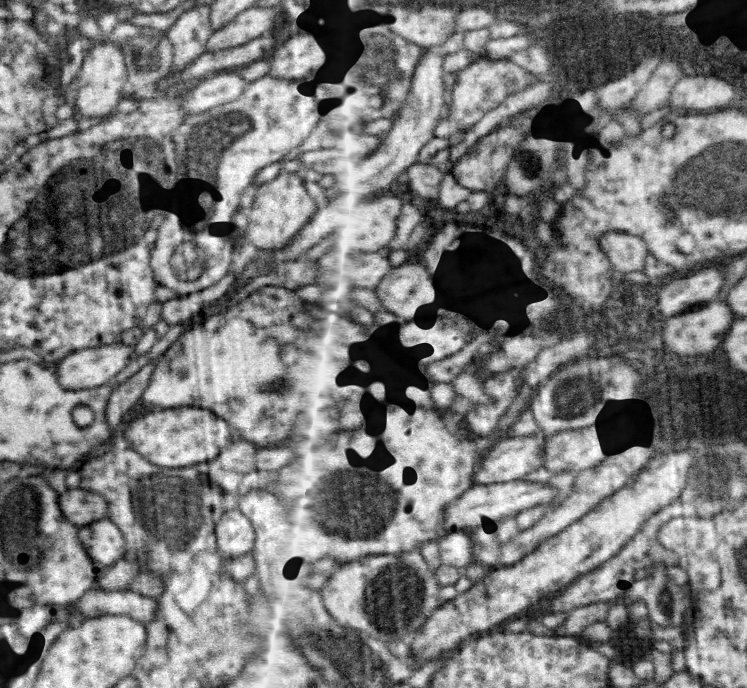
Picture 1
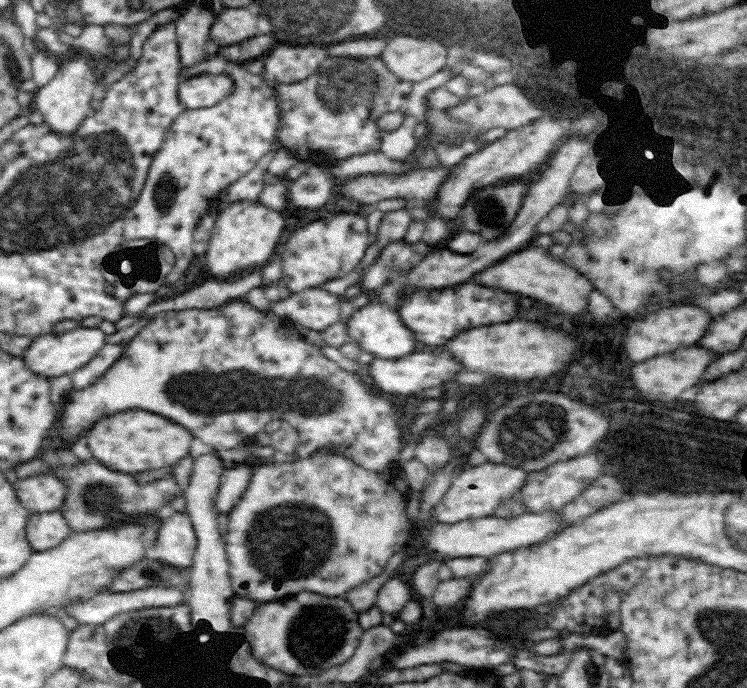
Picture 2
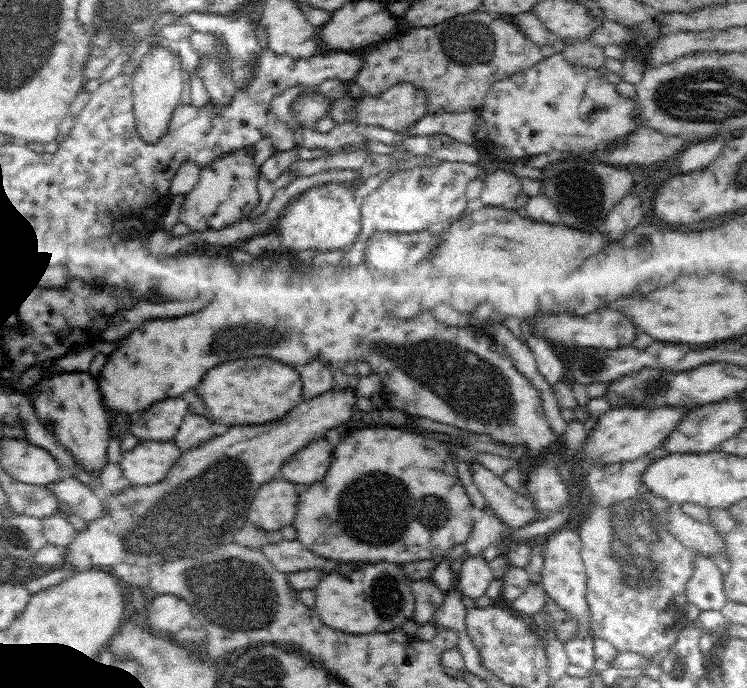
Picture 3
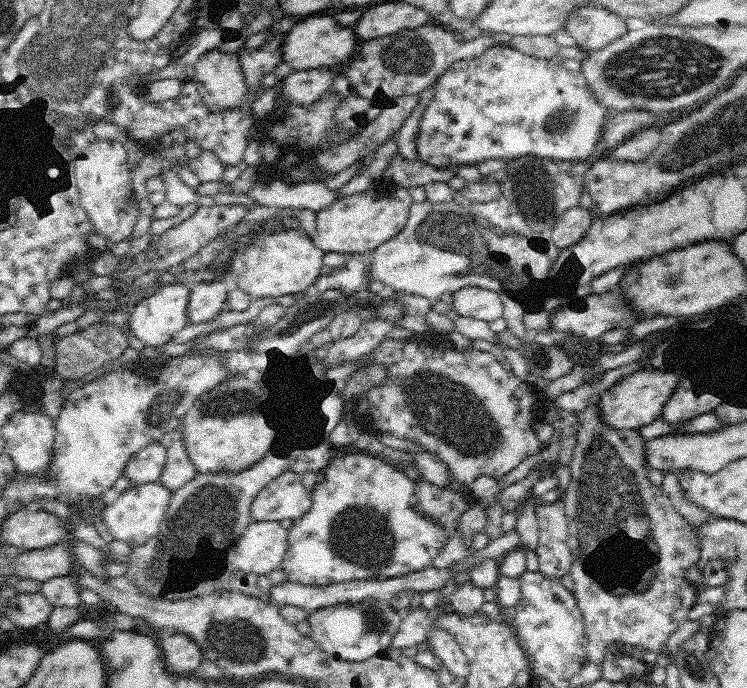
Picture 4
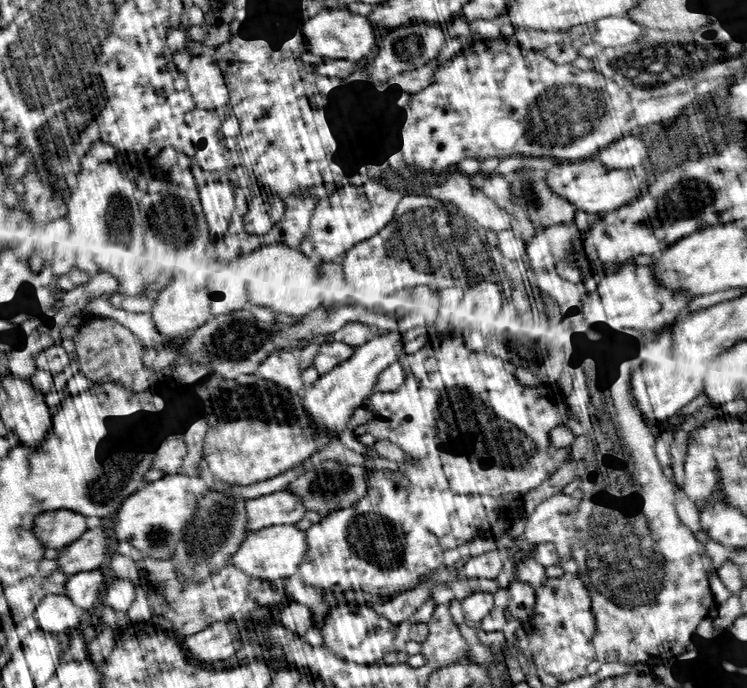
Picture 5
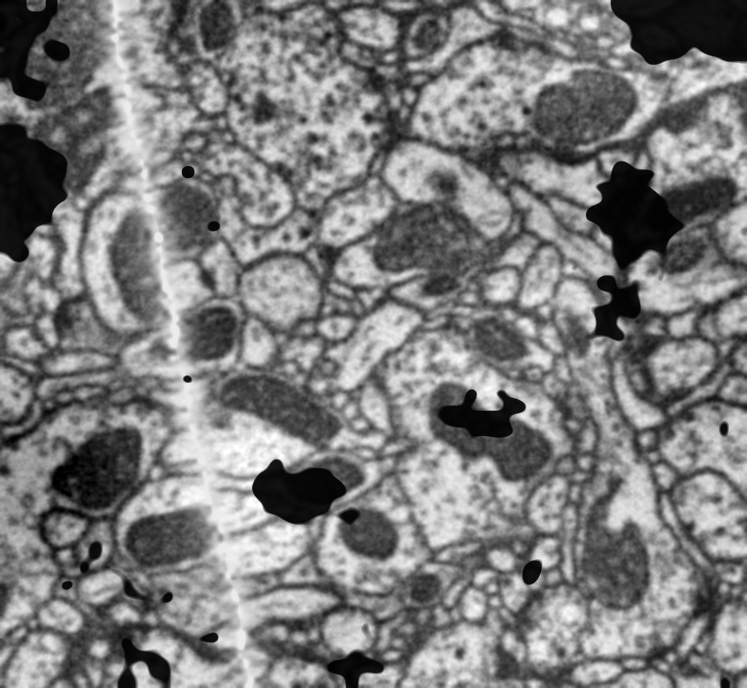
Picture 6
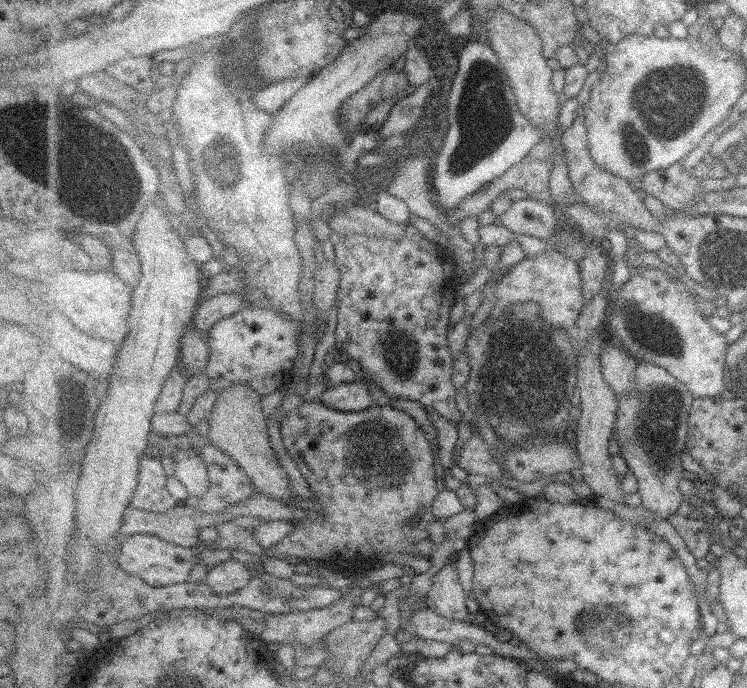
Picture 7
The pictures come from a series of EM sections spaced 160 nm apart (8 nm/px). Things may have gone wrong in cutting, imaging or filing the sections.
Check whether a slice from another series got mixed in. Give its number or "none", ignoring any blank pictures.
7

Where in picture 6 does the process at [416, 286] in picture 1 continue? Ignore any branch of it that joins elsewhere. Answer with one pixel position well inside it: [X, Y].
[501, 287]

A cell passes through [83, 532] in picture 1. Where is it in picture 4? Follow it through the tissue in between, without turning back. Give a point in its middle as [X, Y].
[137, 517]

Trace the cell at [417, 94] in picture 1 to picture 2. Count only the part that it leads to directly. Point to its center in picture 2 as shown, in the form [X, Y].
[399, 145]

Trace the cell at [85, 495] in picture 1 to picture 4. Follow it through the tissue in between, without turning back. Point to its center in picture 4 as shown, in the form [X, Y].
[149, 464]

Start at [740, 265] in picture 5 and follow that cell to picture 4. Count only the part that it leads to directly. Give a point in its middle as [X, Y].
[686, 282]

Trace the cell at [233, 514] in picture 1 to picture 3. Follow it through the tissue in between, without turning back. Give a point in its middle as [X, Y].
[273, 509]

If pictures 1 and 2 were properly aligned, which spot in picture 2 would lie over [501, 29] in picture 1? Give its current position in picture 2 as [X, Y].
[472, 72]

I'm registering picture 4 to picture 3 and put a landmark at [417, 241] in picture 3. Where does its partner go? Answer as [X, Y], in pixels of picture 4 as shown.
[377, 259]

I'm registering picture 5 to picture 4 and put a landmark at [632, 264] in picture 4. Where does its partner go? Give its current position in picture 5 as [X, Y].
[623, 262]

